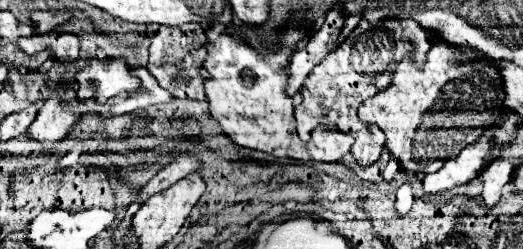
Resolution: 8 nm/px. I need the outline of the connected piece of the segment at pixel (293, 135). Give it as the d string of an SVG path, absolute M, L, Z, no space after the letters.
M289 26L289 28L279 28L275 30L275 44L271 50L275 52L257 52L241 32L227 32L225 36L219 38L209 38L207 40L207 58L205 58L205 70L211 74L211 78L205 82L205 94L209 108L213 108L213 118L219 120L223 132L231 136L231 140L239 146L245 148L255 148L273 154L275 158L295 158L295 160L341 160L353 146L353 138L337 128L325 128L325 124L319 124L311 132L311 140L305 144L301 142L297 134L297 124L295 124L295 106L293 98L287 94L287 82L289 74L285 72L285 64L289 64L293 52L301 42L309 42L313 36L313 28L309 26Z

